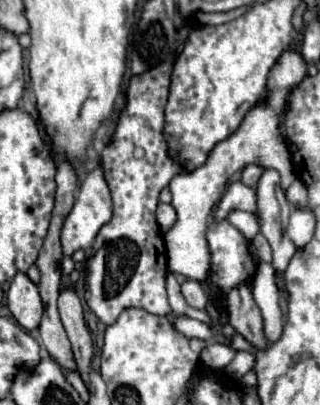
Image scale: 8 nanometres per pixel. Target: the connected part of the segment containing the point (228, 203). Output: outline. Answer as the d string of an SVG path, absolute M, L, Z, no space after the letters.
M235 181L229 185L229 189L223 193L215 213L213 213L213 219L215 221L221 221L225 219L231 211L235 209L241 209L241 211L249 211L257 217L259 221L259 215L257 215L257 195L255 195L255 187L249 187L241 181Z

